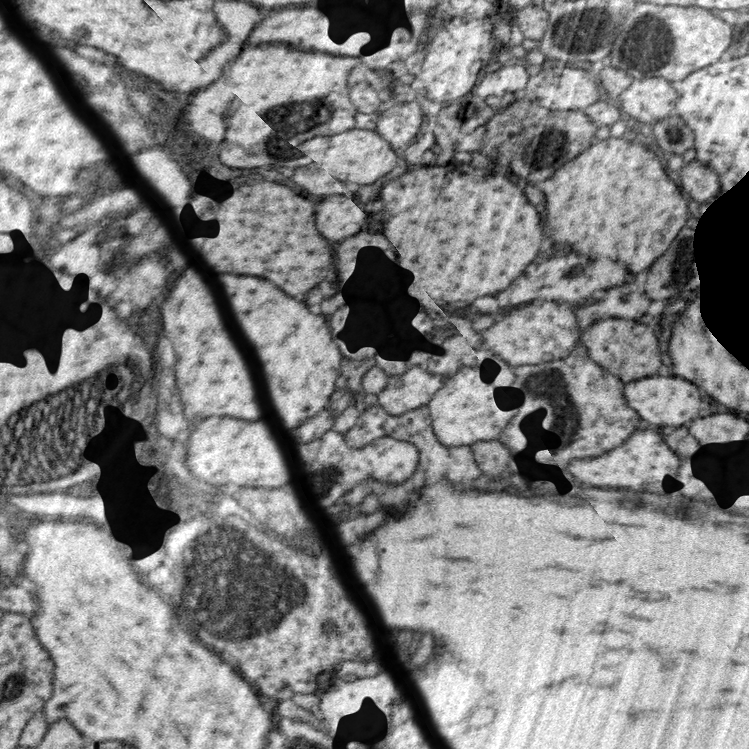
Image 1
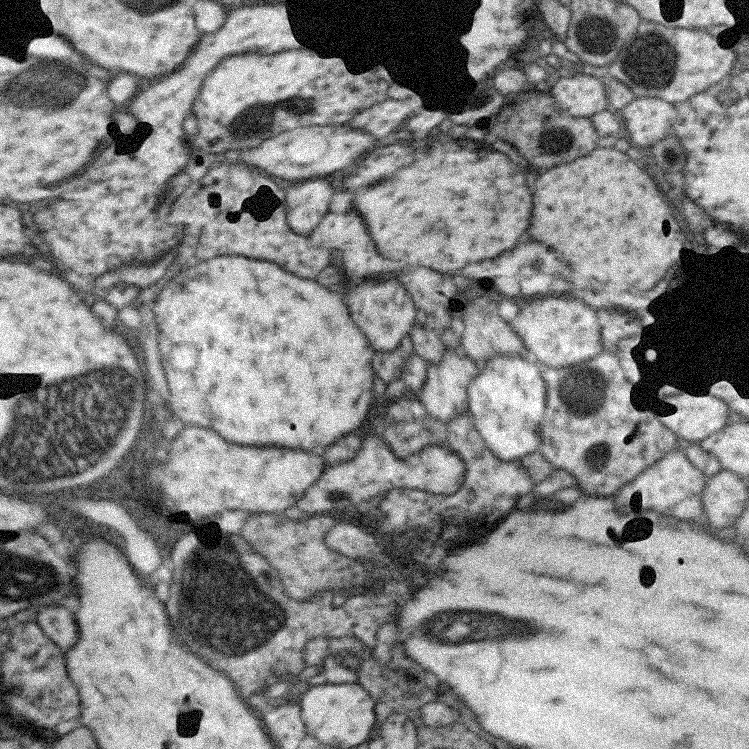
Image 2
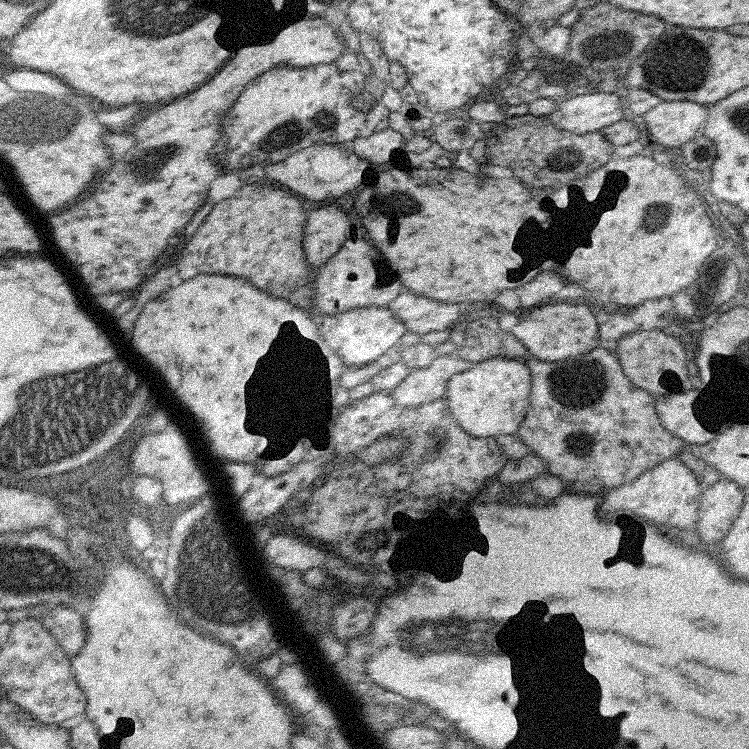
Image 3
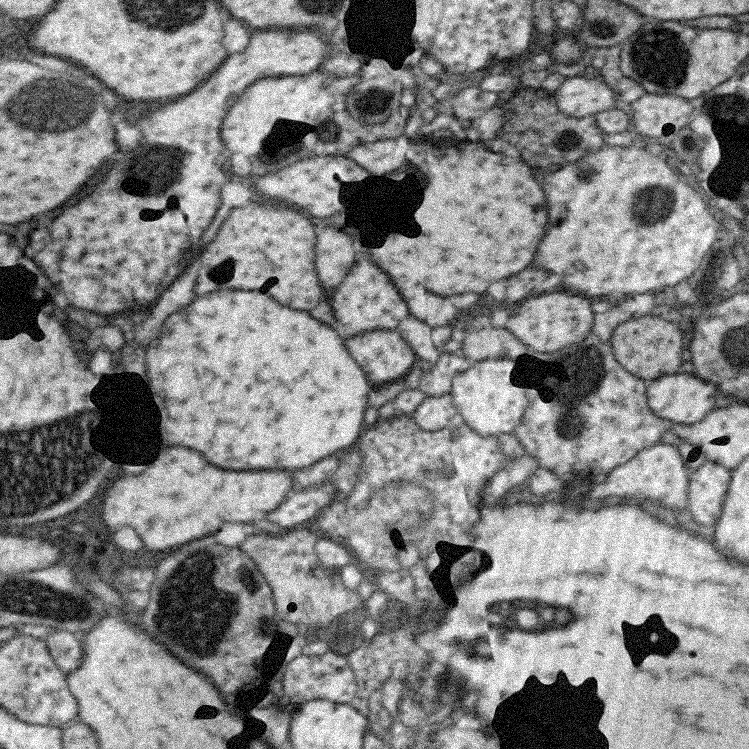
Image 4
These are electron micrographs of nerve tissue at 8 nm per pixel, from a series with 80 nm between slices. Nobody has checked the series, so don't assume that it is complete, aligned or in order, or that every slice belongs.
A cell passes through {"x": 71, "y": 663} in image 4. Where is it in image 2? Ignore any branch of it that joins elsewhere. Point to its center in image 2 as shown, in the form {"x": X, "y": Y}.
{"x": 60, "y": 624}

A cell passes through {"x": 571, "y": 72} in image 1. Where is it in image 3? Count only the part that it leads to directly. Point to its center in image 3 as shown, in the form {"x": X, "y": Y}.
{"x": 584, "y": 113}

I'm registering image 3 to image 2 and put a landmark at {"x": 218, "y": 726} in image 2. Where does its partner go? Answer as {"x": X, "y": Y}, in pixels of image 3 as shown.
{"x": 217, "y": 704}

